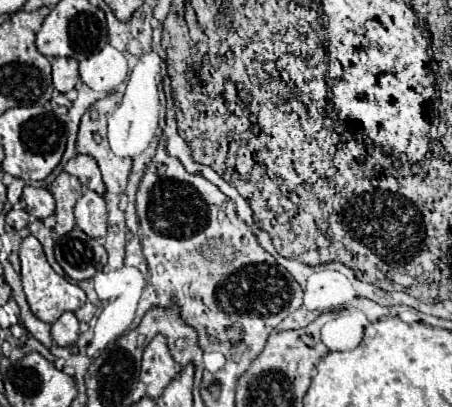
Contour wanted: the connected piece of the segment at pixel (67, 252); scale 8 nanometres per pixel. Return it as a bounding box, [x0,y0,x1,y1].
[54,228,106,280]

